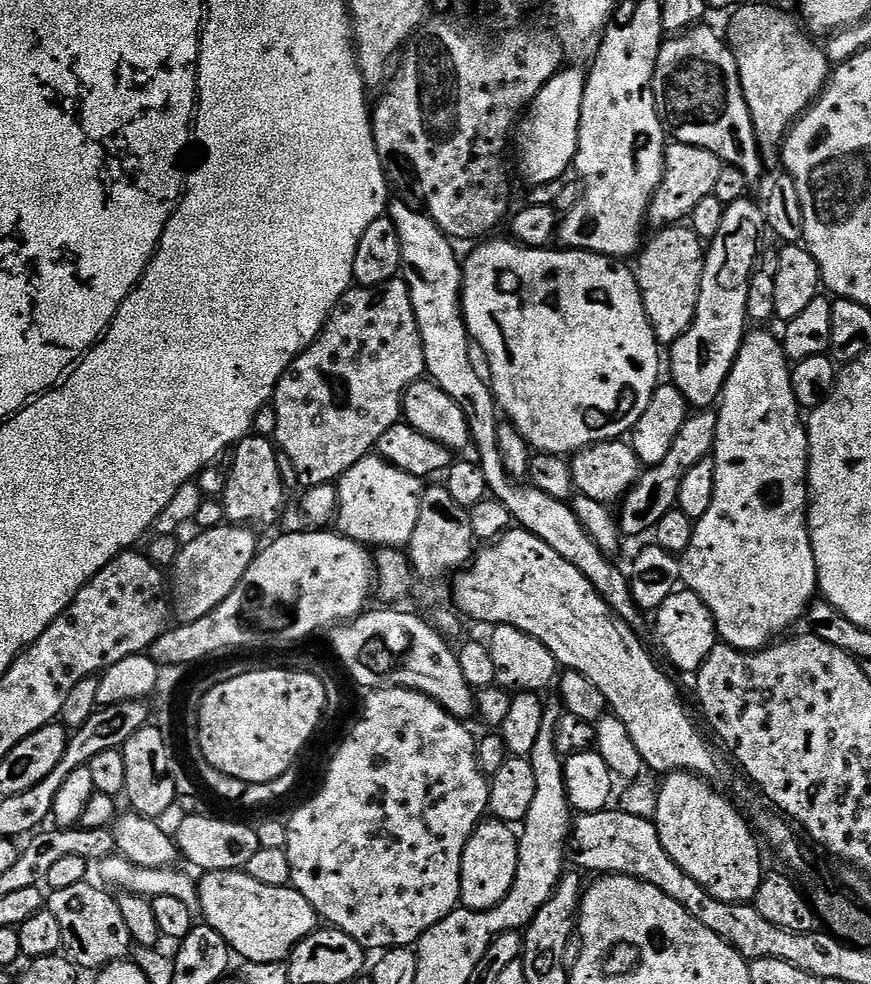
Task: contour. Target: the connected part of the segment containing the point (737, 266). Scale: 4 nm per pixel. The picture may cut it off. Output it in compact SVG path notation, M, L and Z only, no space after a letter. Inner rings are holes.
M745 198L725 207L722 224L707 245L694 322L670 348L671 379L683 390L693 409L711 409L721 399L724 384L740 353L746 335L744 324L749 323L746 298L752 273L762 256L760 231L763 233L765 228L763 207L752 198Z

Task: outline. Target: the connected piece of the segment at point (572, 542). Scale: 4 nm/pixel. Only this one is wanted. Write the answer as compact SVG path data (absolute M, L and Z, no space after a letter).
M398 198L391 201L387 215L394 222L402 243L402 278L411 292L411 305L414 306L415 320L423 342L427 375L433 384L437 384L443 392L450 394L450 398L454 398L454 402L464 407L464 413L472 426L474 448L480 451L478 463L482 474L486 474L489 493L506 506L513 521L523 531L533 532L542 538L542 542L546 542L546 546L558 550L566 562L578 566L578 570L582 570L585 578L595 586L616 615L629 622L635 621L638 609L632 599L629 577L624 577L623 570L611 564L608 561L611 559L600 551L594 538L586 534L576 516L575 507L571 503L555 500L538 488L513 480L504 468L496 443L496 397L492 395L491 383L470 363L468 357L471 337L465 326L463 312L463 265L459 255L456 256L453 241L425 213L416 212Z

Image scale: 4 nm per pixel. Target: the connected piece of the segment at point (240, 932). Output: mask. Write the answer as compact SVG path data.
M247 871L206 872L199 877L203 919L228 943L231 951L250 963L287 961L296 945L317 931L318 913L314 905L295 888L266 886L254 882Z

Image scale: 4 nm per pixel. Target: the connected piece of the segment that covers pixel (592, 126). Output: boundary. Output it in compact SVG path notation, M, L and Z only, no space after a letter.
M609 27L600 42L596 61L586 72L584 97L580 107L580 129L574 161L575 171L584 182L584 197L575 209L563 217L558 228L561 245L572 250L596 252L613 258L635 257L641 251L640 239L644 236L644 219L649 219L656 191L664 181L666 155L666 125L656 105L656 91L652 89L660 45L666 39L663 27L616 28Z

